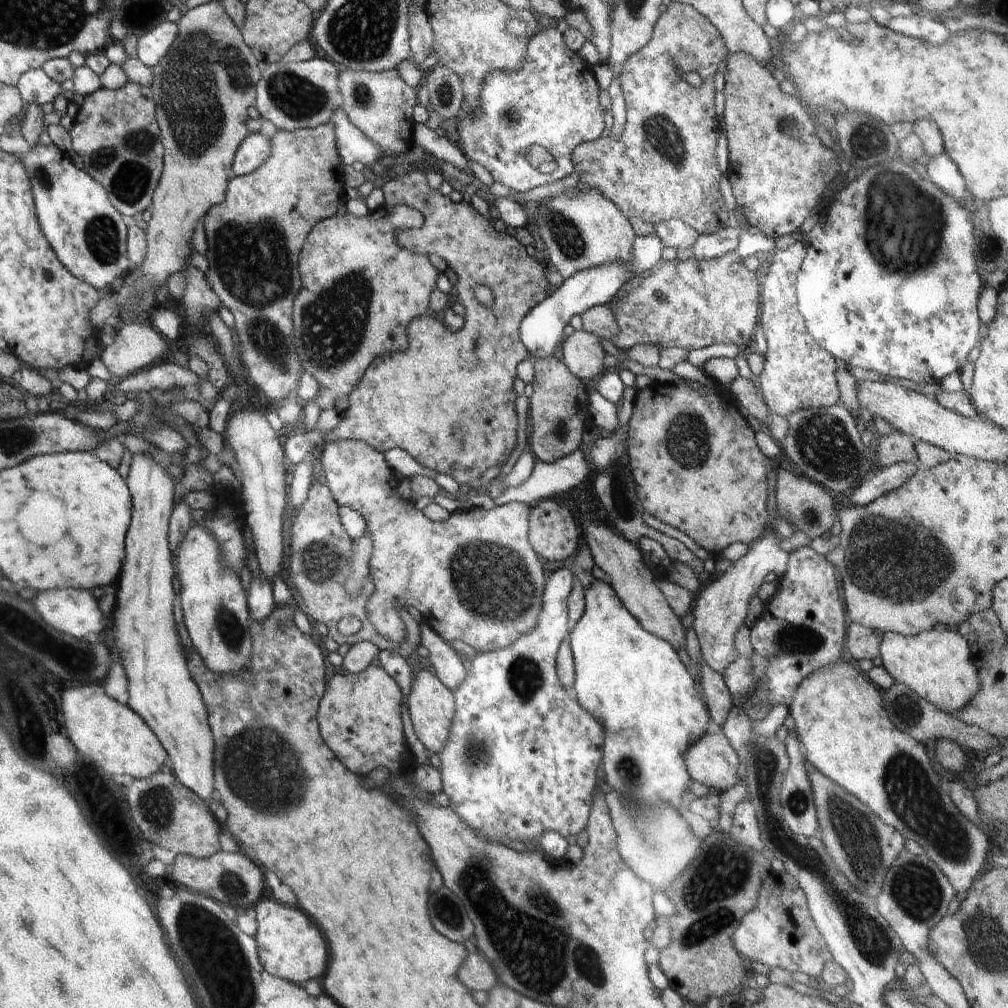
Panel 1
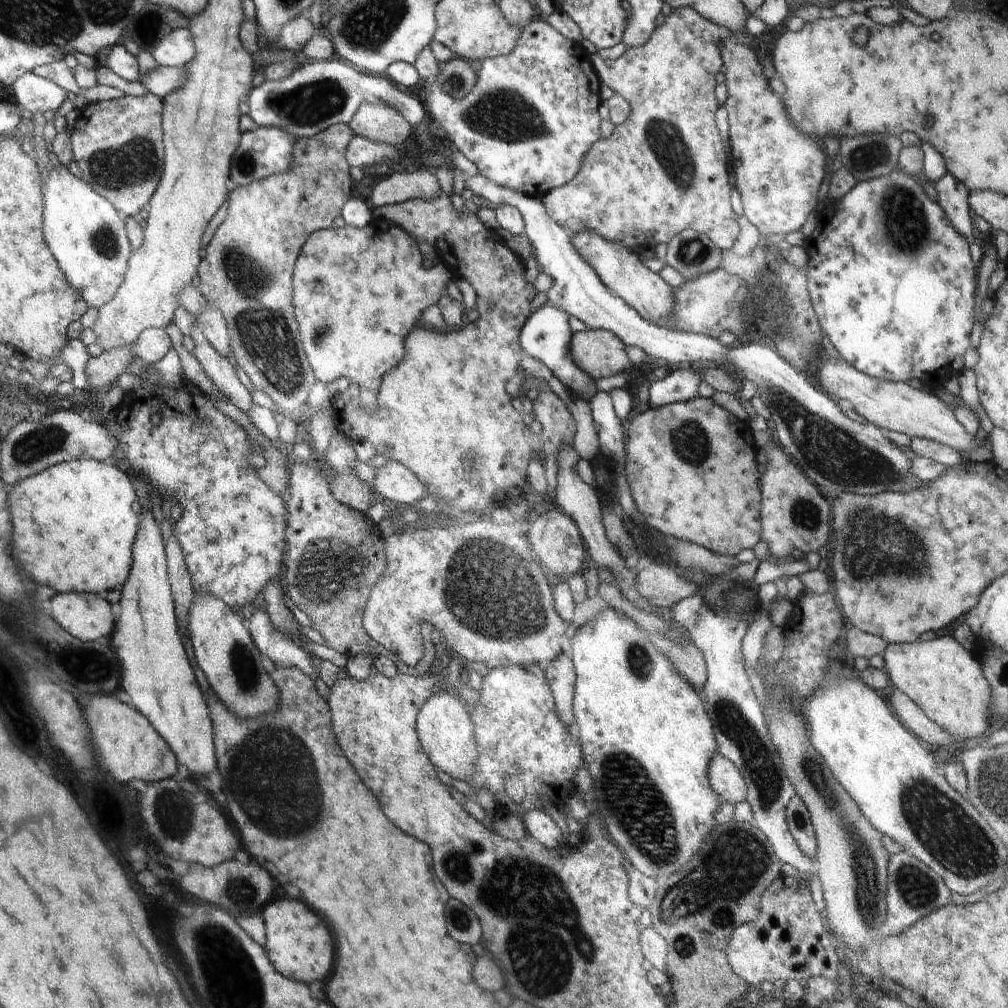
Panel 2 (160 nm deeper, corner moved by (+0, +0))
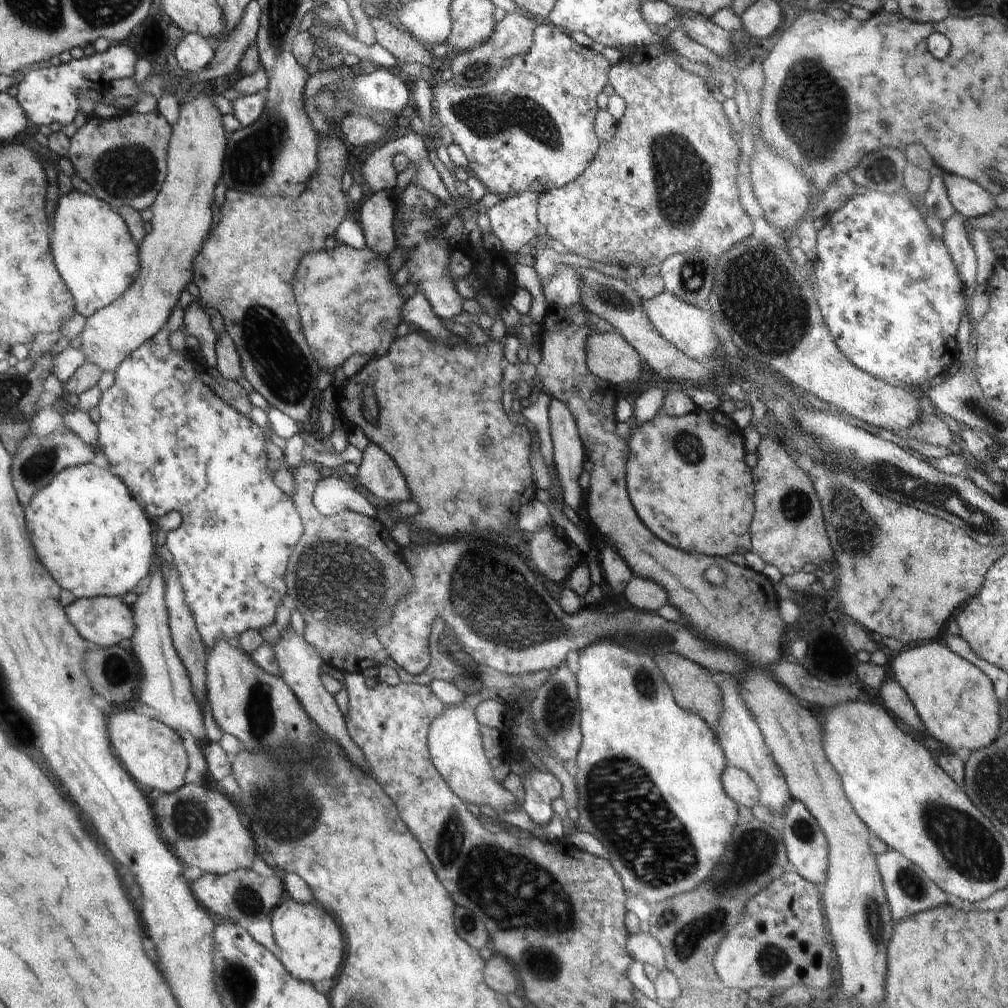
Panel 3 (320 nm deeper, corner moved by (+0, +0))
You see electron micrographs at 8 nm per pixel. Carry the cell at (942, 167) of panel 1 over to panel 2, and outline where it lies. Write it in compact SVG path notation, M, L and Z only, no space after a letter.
M947 172L935 184L935 188L938 192L939 200L937 203L939 207L944 211L948 224L967 240L972 260L977 268L983 254L980 246L972 238L972 232L974 232L972 227L973 213L968 204L969 192L966 186Z

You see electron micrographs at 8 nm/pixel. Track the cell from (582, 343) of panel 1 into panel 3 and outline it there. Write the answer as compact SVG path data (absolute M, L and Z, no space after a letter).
M619 332L589 334L586 343L588 370L618 387L630 386L641 379L641 358Z

